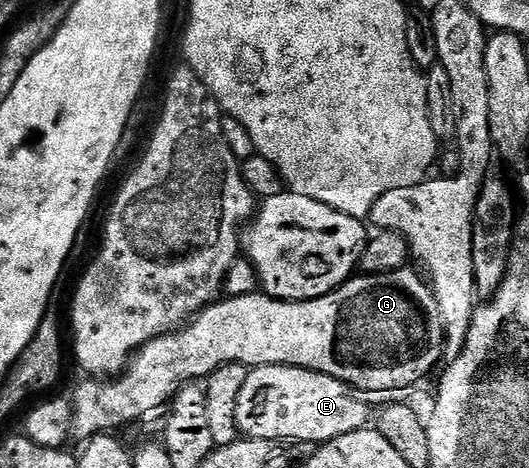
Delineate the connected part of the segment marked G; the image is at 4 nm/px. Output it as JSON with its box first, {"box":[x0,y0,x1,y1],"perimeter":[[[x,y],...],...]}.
{"box":[71,269,444,441],"perimeter":[[[401,269],[391,271],[385,275],[365,275],[357,274],[348,280],[347,283],[337,287],[329,295],[323,295],[320,299],[307,299],[301,303],[287,303],[285,299],[272,299],[263,293],[255,293],[246,296],[224,297],[211,307],[205,308],[179,331],[164,335],[161,339],[155,339],[147,347],[136,352],[132,356],[127,367],[122,374],[115,376],[111,381],[84,381],[76,391],[76,396],[71,396],[72,404],[72,434],[71,438],[87,441],[95,439],[98,435],[116,433],[119,427],[128,427],[131,423],[136,423],[139,419],[147,417],[151,411],[156,411],[160,406],[163,408],[173,397],[180,392],[181,387],[195,384],[197,381],[207,380],[209,375],[214,374],[220,367],[229,367],[235,363],[249,369],[254,367],[301,367],[307,371],[317,371],[322,375],[329,375],[338,381],[342,381],[347,387],[355,389],[357,392],[364,391],[400,391],[403,387],[412,387],[419,379],[424,379],[436,367],[436,362],[441,362],[444,353],[444,331],[440,327],[440,316],[436,313],[436,299],[433,298],[429,284],[415,270]]]}

